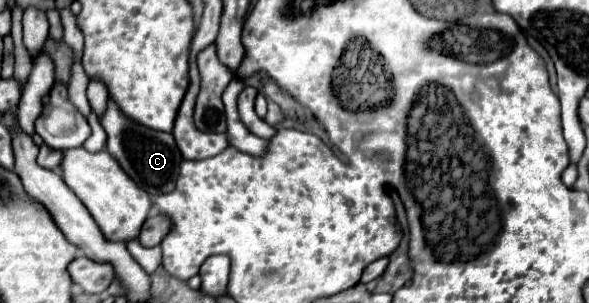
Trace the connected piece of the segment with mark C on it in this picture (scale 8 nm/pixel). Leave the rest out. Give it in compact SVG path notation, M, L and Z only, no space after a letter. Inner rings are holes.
M111 99L107 103L105 115L101 117L101 125L107 133L107 151L117 159L121 169L141 189L145 189L149 195L163 195L175 189L175 183L179 177L181 153L171 133L161 133L161 131L151 131L147 127L139 127L135 121L123 117Z

